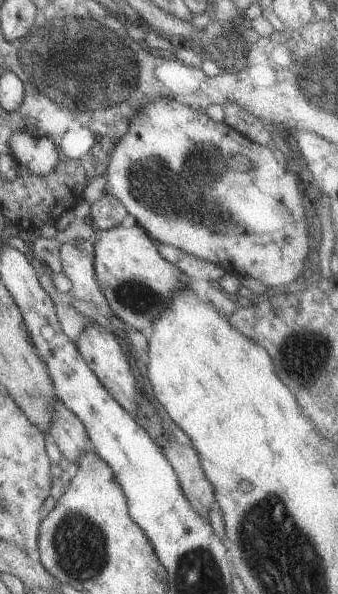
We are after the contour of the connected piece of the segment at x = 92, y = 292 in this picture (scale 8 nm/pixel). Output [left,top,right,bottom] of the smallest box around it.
[58,239,106,307]

